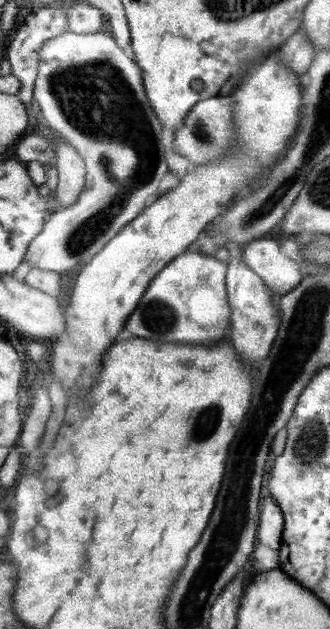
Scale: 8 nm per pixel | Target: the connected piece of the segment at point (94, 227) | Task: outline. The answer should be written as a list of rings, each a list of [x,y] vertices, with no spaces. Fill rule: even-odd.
[[[68,30],[66,33],[54,39],[49,39],[44,43],[39,54],[40,61],[38,64],[38,73],[35,79],[33,95],[36,97],[36,101],[39,103],[38,107],[40,107],[42,115],[44,115],[46,119],[46,125],[48,125],[50,129],[54,129],[56,133],[60,133],[60,139],[58,139],[58,137],[56,137],[56,139],[69,143],[78,150],[80,157],[82,157],[85,163],[86,183],[80,192],[79,198],[74,202],[74,205],[70,205],[70,207],[66,207],[62,210],[56,210],[56,213],[46,218],[42,231],[38,233],[38,236],[28,246],[23,261],[26,261],[30,268],[36,267],[38,269],[61,274],[64,271],[74,269],[76,265],[86,265],[104,246],[106,246],[106,244],[108,244],[108,241],[111,241],[118,234],[120,229],[124,228],[126,224],[130,224],[130,221],[140,216],[142,211],[147,209],[149,202],[157,194],[156,190],[158,189],[160,179],[168,172],[168,166],[164,159],[165,151],[161,140],[163,127],[159,119],[156,118],[155,111],[152,109],[146,97],[142,70],[133,59],[130,59],[126,53],[124,53],[121,47],[118,47],[118,44],[114,41],[112,36],[108,34],[105,35],[104,32],[82,35]]]

